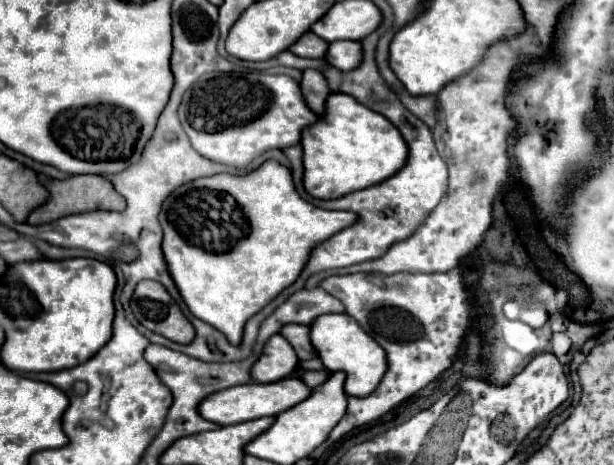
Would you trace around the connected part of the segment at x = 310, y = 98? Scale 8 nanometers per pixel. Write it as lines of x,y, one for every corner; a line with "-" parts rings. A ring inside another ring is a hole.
304,70
300,88
308,108
312,108
312,112
322,116
326,110
326,98
332,94
324,74
320,70

